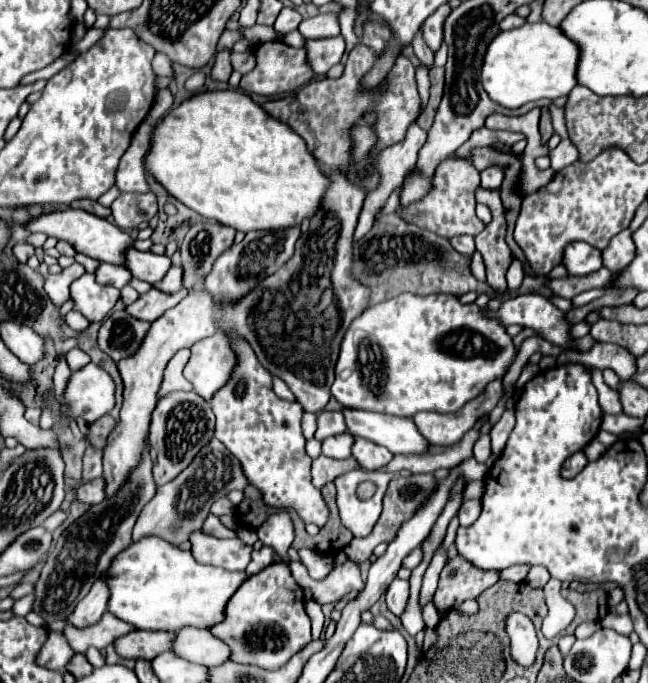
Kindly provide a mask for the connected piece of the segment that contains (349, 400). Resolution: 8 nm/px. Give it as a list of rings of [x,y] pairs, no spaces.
[[[402,293],[382,301],[356,317],[342,341],[336,363],[332,395],[346,409],[374,411],[396,417],[414,417],[420,411],[454,413],[484,393],[486,385],[502,379],[516,359],[514,339],[498,319],[490,319],[476,303],[460,303],[452,293],[414,295]]]

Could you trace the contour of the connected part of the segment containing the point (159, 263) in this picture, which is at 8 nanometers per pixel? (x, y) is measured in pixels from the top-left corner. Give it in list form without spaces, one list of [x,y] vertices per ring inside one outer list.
[[[136,249],[130,251],[130,273],[150,285],[156,285],[158,281],[162,281],[170,267],[172,267],[172,261],[166,255],[156,255],[150,251],[144,253]]]

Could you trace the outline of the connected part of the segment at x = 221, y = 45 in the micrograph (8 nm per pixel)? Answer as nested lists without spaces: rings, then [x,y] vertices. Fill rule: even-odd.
[[[224,31],[220,41],[218,41],[218,45],[216,45],[216,53],[220,53],[220,51],[232,51],[234,43],[240,41],[240,39],[242,39],[240,31]]]

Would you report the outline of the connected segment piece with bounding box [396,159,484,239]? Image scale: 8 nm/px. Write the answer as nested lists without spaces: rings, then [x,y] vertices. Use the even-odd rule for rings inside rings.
[[[446,159],[436,167],[436,173],[432,177],[430,191],[420,199],[414,201],[408,207],[402,207],[396,215],[406,221],[414,223],[422,229],[428,229],[440,237],[452,239],[458,235],[478,235],[484,229],[484,223],[476,217],[476,189],[480,187],[480,173],[472,167],[466,159]]]

